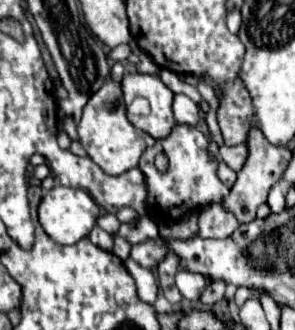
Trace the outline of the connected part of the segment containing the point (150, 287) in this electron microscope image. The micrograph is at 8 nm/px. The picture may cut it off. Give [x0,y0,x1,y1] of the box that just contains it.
[124,258,158,304]

